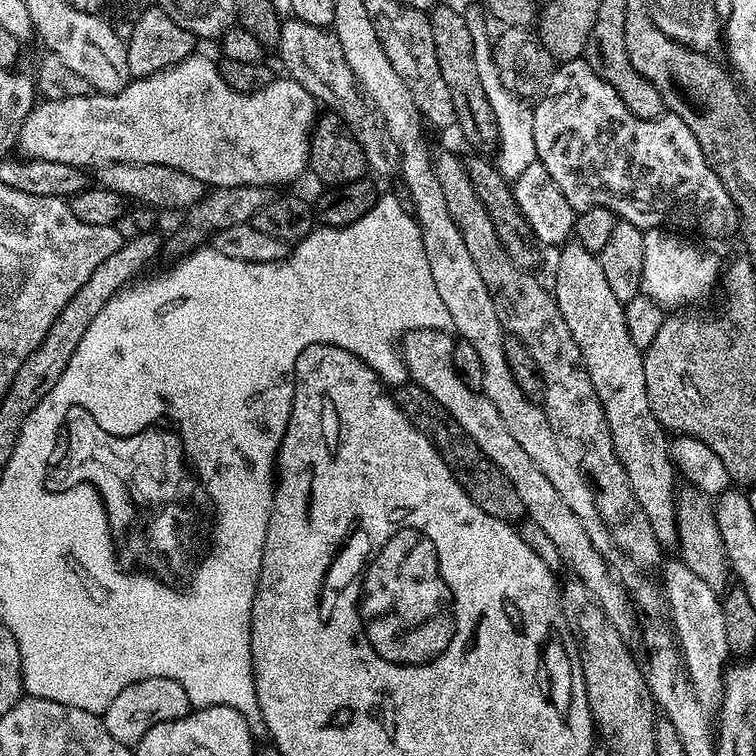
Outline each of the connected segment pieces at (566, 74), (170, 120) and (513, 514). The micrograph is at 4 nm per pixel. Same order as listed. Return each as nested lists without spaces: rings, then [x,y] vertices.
[[[566,60],[557,67],[535,101],[532,117],[536,159],[546,166],[550,178],[558,182],[558,190],[562,190],[572,208],[583,210],[602,206],[642,230],[667,226],[685,233],[697,232],[712,240],[730,235],[735,228],[737,231],[736,203],[730,194],[726,194],[726,186],[722,186],[718,174],[710,170],[702,154],[702,146],[698,146],[698,138],[694,138],[690,126],[671,114],[653,120],[643,120],[630,114],[614,86],[610,86],[610,82],[602,82],[602,78],[590,70],[587,60]]]
[[[193,54],[182,62],[162,70],[158,74],[150,74],[143,78],[136,78],[127,84],[124,91],[112,95],[93,94],[78,98],[62,98],[61,100],[44,100],[37,103],[30,110],[24,125],[20,130],[18,148],[27,159],[45,160],[46,162],[66,162],[75,168],[91,169],[93,166],[109,164],[110,162],[130,162],[131,164],[157,164],[170,166],[174,170],[182,170],[182,174],[190,174],[190,178],[198,178],[212,188],[222,186],[238,186],[239,184],[262,184],[277,186],[292,180],[300,171],[308,168],[308,137],[312,134],[312,126],[318,115],[318,102],[311,96],[297,80],[291,78],[273,79],[270,86],[260,92],[236,92],[226,82],[222,82],[217,61],[208,56]]]
[[[411,382],[399,385],[395,389],[394,399],[404,417],[438,450],[442,462],[446,462],[450,474],[460,483],[462,490],[466,490],[468,497],[482,510],[486,510],[486,514],[509,522],[525,519],[522,498],[518,498],[514,486],[510,486],[510,478],[506,478],[506,474],[502,474],[502,470],[498,470],[498,466],[494,466],[494,462],[486,458],[486,454],[482,454],[474,438],[470,438],[470,434],[466,434],[466,430],[462,430],[462,426],[458,426],[454,418],[450,418],[447,410],[434,402],[434,398],[426,394],[426,390],[422,390],[422,386]]]

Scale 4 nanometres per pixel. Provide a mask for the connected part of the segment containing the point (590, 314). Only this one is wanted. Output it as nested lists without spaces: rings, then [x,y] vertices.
[[[575,242],[563,245],[559,252],[554,287],[556,305],[558,310],[562,310],[562,318],[566,318],[570,334],[574,334],[574,342],[578,342],[586,374],[590,374],[590,382],[594,382],[594,394],[598,394],[598,402],[602,402],[618,462],[622,462],[622,470],[626,470],[626,478],[630,478],[630,490],[634,490],[634,498],[638,498],[638,506],[646,510],[646,518],[650,518],[650,526],[654,529],[654,538],[658,538],[665,549],[675,549],[678,544],[678,471],[669,452],[669,433],[658,422],[646,394],[643,351],[634,338],[630,338],[630,330],[626,330],[624,305],[614,298],[602,275],[599,255]]]

